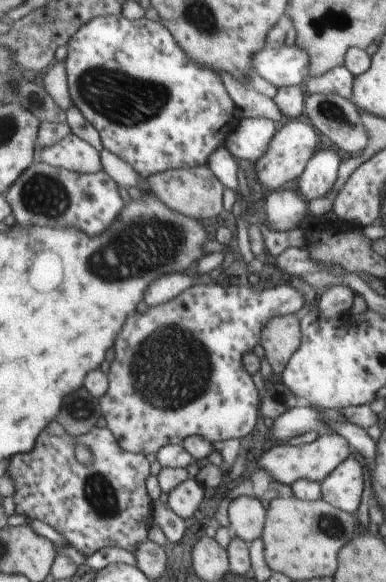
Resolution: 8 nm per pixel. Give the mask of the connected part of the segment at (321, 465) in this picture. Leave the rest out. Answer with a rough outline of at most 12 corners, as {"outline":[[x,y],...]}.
{"outline":[[333,431],[309,444],[274,444],[258,468],[291,486],[322,483],[352,455]]}

